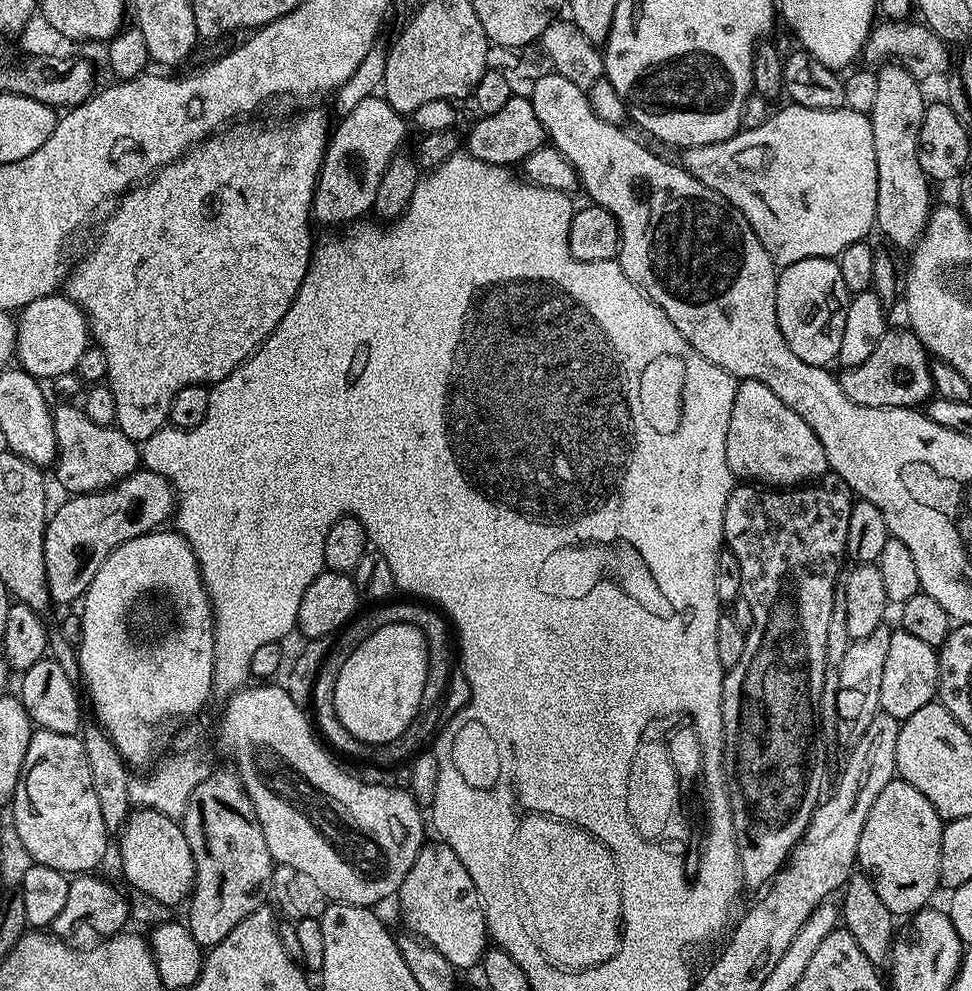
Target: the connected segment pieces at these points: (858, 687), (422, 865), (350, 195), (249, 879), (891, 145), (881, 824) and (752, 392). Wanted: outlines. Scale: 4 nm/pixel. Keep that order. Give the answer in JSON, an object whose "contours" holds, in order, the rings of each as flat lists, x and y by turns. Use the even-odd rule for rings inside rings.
{"contours":[[[887,623,880,624,874,634,851,641,842,657,842,666,838,666,835,739,841,740,845,746,856,744,880,712,882,670,886,666,886,653,890,651,890,638,893,634,893,629,888,627]],[[426,842,420,847,414,866,410,866,410,874,402,878,398,893,400,916,411,935,438,950,438,954,458,970,472,968,475,964,477,967,490,944,484,903,474,886,474,878,470,878,466,866,458,862,458,854,442,842,435,843]],[[377,94,366,98,348,116,331,129,328,149,320,167,316,193,312,199,312,215,324,224,344,224,361,219,363,212,372,212,372,203,384,177,386,166,401,151,400,143,408,136,407,119,395,112]],[[213,771,196,787,194,794,190,794,190,802,186,802,182,827,186,842,190,842,190,854,194,854,196,867,196,880,192,883,190,899,186,904,186,923,190,934,194,934,194,942,198,942,205,950,211,950,218,942,222,942,222,938,226,938,226,934,230,934,230,930,234,930,234,926,238,926,238,922,242,922,242,918,250,918,254,910,265,907,266,901,272,896,274,861,266,846,262,826,256,820,254,806,235,771]],[[888,62,876,72,878,90,874,110,870,114,874,130,874,158,878,166,878,198,876,199,876,228,896,248,911,250,924,235,934,201,928,193,930,181,918,162,918,134,926,107,926,97,920,89,920,81,895,62]],[[902,779,890,781,886,790,878,794,874,801,874,807,870,809,870,818,866,818,866,826,862,826,862,838,858,838,858,868,863,875,868,877,868,881,878,890,878,898,890,910,893,917,911,917,929,903,928,900,935,894,936,888,941,887,940,882,940,859,942,858,942,830,945,821,940,819,940,815,930,806,926,794,914,790,910,782]],[[757,380,737,383,734,410,730,410,730,430,726,430,726,462,737,481,755,482,776,490,807,485,829,471,826,450,822,450,818,434,770,386,762,386]]]}

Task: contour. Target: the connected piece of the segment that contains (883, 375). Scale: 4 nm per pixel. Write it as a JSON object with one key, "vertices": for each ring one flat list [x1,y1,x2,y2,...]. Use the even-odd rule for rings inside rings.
{"vertices":[[907,326,889,327,870,358,866,358,862,366,843,369,838,379,846,398,850,398,850,402,858,402,858,406,916,408,933,395,930,353]]}

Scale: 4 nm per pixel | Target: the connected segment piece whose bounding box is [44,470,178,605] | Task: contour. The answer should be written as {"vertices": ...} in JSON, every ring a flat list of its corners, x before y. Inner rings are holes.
{"vertices":[[137,470,113,487,100,492,81,492,67,497,60,509,49,515,44,525,44,561,48,575,48,589,58,605,72,604,83,597,94,582,98,566,122,542,157,531,164,519,175,513,178,497,172,482,162,474]]}

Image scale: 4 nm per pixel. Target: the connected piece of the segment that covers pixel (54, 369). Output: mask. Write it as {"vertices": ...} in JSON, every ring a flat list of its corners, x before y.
{"vertices":[[53,294,38,298,27,304,16,320,16,356,24,371,37,380,54,378,67,372,75,373,82,354,89,347,88,319,67,295]]}

